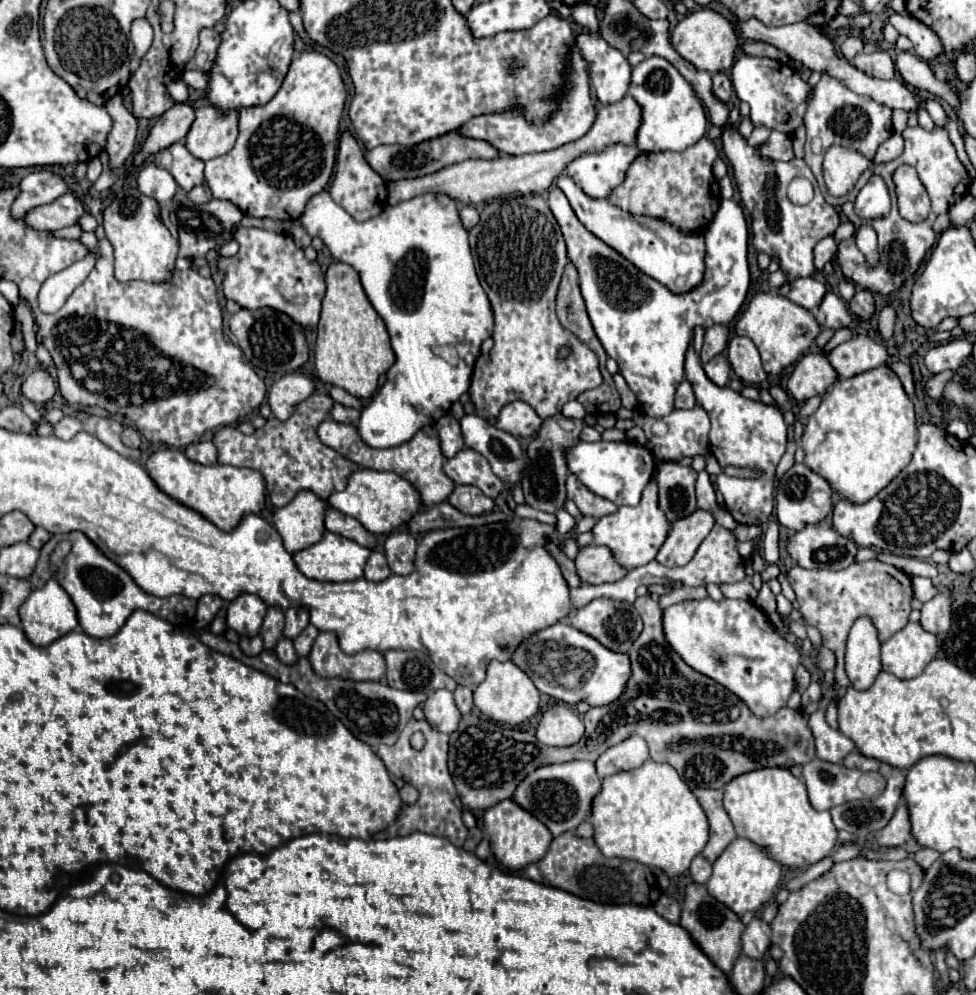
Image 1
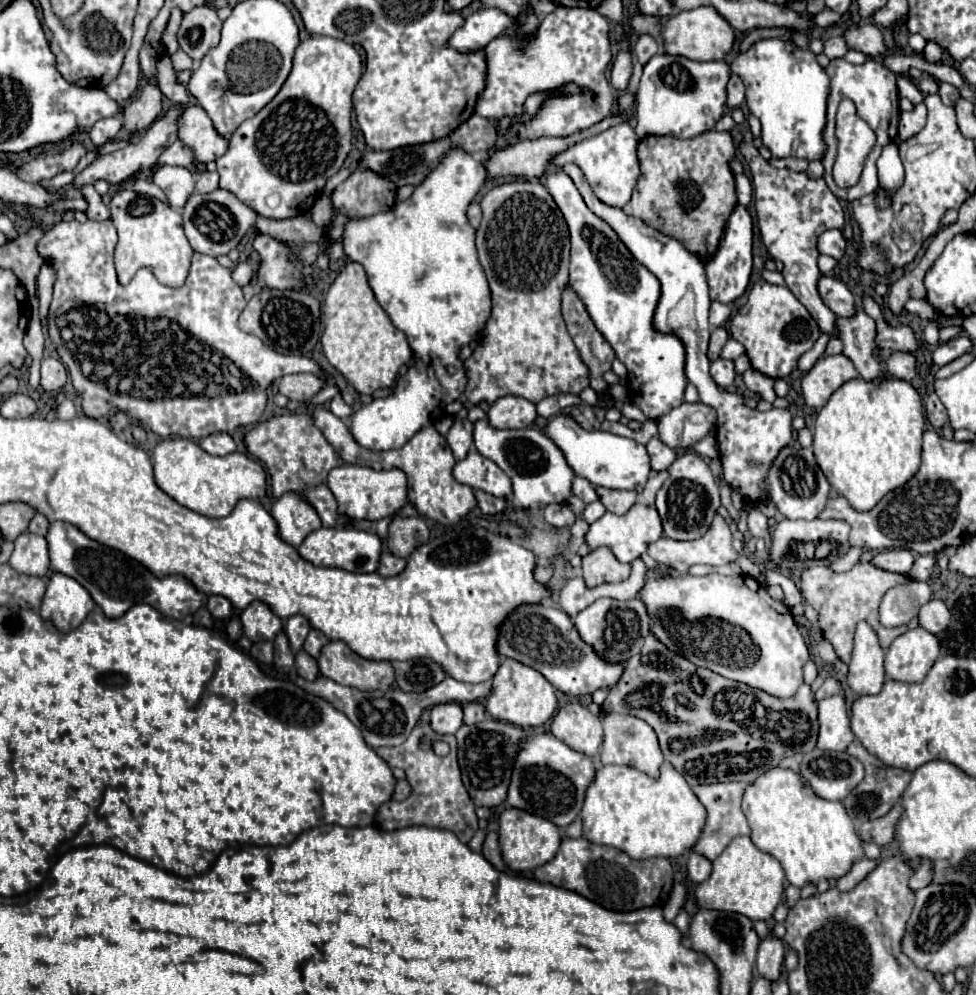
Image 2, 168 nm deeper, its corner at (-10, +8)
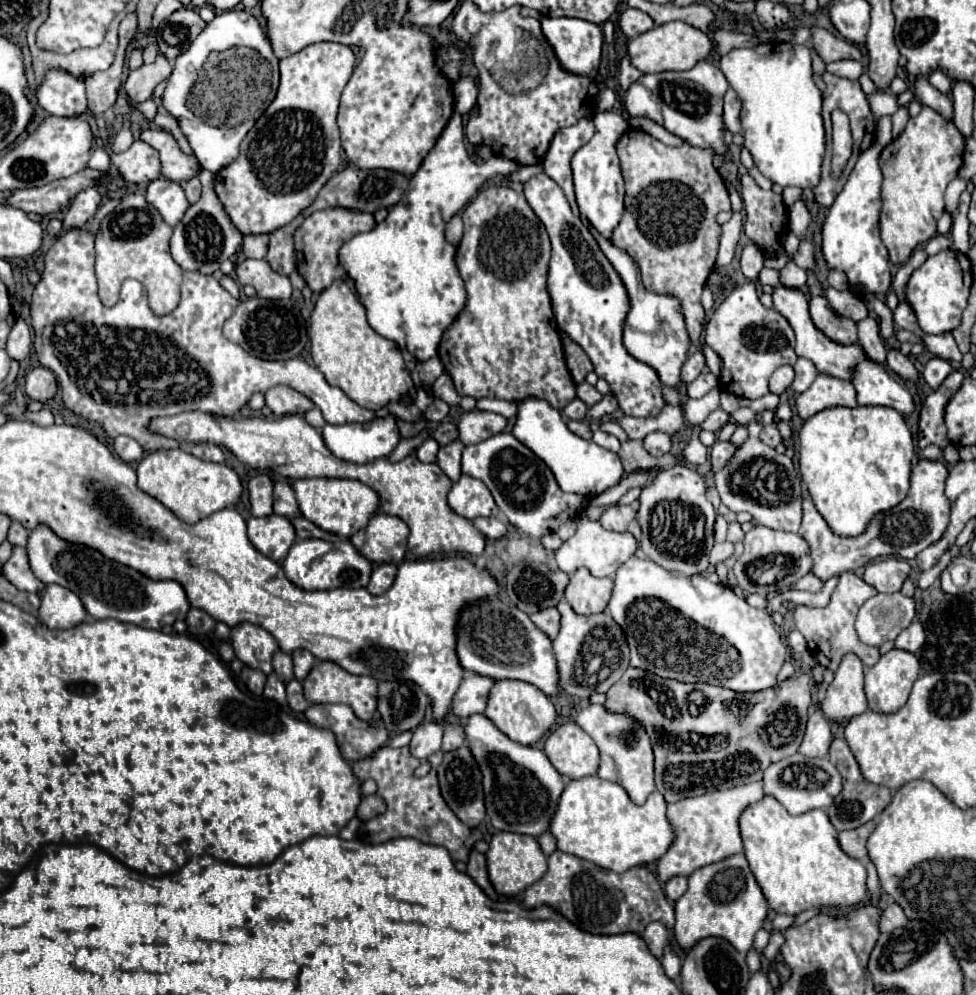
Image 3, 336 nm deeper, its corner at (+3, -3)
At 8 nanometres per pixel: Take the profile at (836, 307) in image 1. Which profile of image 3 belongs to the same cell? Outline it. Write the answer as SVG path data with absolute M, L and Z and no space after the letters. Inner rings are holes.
M863 358L853 368L851 382L857 390L857 404L861 406L891 406L901 414L909 414L915 408L913 398L903 384L897 382L885 366L869 358Z

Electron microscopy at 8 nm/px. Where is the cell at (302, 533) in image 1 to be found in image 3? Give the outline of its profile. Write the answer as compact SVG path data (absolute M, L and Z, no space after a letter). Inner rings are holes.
M271 514L267 518L249 520L249 540L259 552L269 556L271 560L281 562L293 546L295 538L297 536L293 524L283 516Z

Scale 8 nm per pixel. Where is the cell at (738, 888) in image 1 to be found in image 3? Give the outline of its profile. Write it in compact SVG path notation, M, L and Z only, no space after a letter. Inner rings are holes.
M733 854L721 862L699 868L689 876L687 892L675 902L675 940L681 948L691 948L705 936L727 938L739 952L753 946L755 934L767 918L767 898L759 888L743 854Z

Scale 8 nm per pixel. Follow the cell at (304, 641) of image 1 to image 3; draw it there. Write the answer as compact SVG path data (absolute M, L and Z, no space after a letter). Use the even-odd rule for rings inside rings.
M295 650L293 652L293 664L295 664L295 678L299 678L299 682L309 674L309 670L315 664L315 658L309 650Z

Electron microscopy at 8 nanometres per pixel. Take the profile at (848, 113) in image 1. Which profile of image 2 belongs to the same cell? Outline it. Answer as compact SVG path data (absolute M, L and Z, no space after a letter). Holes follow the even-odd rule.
M834 59L830 61L828 69L826 69L830 81L832 81L832 89L830 89L830 97L828 97L828 127L824 131L824 137L828 141L828 153L826 157L822 159L822 165L826 169L824 173L824 181L826 185L830 187L830 191L838 197L838 199L844 199L844 201L854 201L866 193L872 193L876 187L878 187L878 179L876 179L876 159L882 151L884 145L888 145L890 141L896 139L896 133L898 133L898 119L900 119L900 107L898 107L898 89L896 89L896 75L892 71L888 71L884 65L880 65L878 61L868 61L864 65L852 65L844 59ZM848 97L856 103L856 109L858 109L858 115L868 121L868 125L872 127L872 131L876 133L876 145L874 149L870 151L870 157L868 157L868 171L862 173L860 181L856 187L848 187L848 189L842 189L834 183L832 176L833 165L837 156L837 138L835 136L836 128L836 114L840 104L840 101Z

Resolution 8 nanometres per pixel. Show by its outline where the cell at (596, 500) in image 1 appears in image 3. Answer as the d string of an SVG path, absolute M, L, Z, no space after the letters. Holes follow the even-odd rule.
M609 506L609 508L601 514L599 522L601 522L601 526L607 528L607 530L625 532L627 526L629 526L629 522L631 522L633 518L635 518L635 512L633 512L631 506Z

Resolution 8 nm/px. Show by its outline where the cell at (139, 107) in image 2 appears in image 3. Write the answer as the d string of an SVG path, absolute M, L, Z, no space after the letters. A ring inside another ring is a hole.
M159 54L151 66L141 66L129 72L129 78L125 82L125 92L133 102L141 104L153 96L153 88L163 78L169 78L171 72L173 72L173 66L165 60L165 56Z

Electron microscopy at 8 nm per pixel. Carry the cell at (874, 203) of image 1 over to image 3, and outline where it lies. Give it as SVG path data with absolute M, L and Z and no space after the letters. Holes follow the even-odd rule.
M875 142L873 148L865 150L859 156L843 192L837 196L837 200L829 208L829 214L823 224L823 246L821 246L829 268L843 270L849 282L857 282L867 292L873 292L873 294L885 294L891 284L889 256L887 256L887 248L881 241L880 230L877 228L879 212L881 212L879 192L881 192L881 180L883 180L883 174L879 168L881 150L883 146Z

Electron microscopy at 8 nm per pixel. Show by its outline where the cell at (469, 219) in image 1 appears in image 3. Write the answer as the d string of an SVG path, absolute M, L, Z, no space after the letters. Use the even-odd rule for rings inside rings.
M457 214L457 216L453 216L453 218L449 220L447 230L445 230L445 238L447 238L453 246L457 246L457 244L461 242L461 236L463 236L463 220L461 220L461 216Z

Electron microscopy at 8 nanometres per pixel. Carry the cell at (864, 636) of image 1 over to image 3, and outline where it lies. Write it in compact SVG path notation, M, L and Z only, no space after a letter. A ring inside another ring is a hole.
M855 654L843 656L835 672L835 680L827 688L825 700L821 704L821 710L829 720L847 720L867 710L863 672L865 672L865 666L859 660L859 656Z

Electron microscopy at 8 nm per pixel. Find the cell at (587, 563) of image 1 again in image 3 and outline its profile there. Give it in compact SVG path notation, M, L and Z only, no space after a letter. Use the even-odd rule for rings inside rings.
M579 568L565 588L565 600L577 614L589 616L605 610L611 590L613 578L597 578L587 568Z

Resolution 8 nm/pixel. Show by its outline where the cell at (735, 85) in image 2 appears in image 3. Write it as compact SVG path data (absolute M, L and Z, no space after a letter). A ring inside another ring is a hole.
M729 88L725 94L725 104L723 104L723 124L727 130L739 134L741 132L741 124L739 124L739 110L741 110L741 100L737 98L737 94Z

